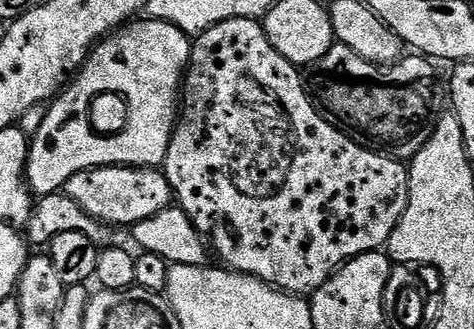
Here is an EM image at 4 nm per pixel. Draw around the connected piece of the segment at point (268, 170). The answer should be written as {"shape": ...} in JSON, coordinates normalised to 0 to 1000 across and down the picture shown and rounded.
{"shape":[[[483,58],[481,64],[464,64],[464,76],[447,76],[439,91],[428,94],[424,106],[407,122],[401,146],[401,198],[388,231],[384,274],[380,280],[380,347],[367,377],[367,410],[359,422],[354,441],[354,465],[350,468],[350,492],[346,498],[346,529],[359,556],[359,578],[367,584],[367,599],[373,626],[382,629],[386,647],[405,672],[405,684],[428,729],[439,742],[441,760],[451,763],[470,787],[466,796],[475,802],[487,824],[502,824],[508,836],[530,836],[534,848],[551,848],[553,857],[570,863],[574,872],[584,872],[589,884],[610,884],[614,897],[631,903],[652,903],[665,884],[675,878],[675,866],[684,866],[684,854],[692,854],[703,842],[707,824],[734,790],[747,787],[755,775],[766,775],[778,763],[795,763],[812,754],[821,742],[827,708],[835,696],[835,684],[844,672],[844,660],[852,647],[852,635],[861,623],[861,587],[865,584],[865,523],[859,498],[846,483],[831,483],[823,471],[808,471],[802,459],[783,459],[781,450],[764,444],[751,422],[738,419],[736,410],[722,398],[709,395],[707,386],[692,368],[684,368],[684,356],[671,340],[662,322],[662,304],[646,277],[646,255],[639,231],[633,225],[631,207],[608,188],[597,167],[586,158],[565,125],[561,109],[559,79],[542,58]]]}

